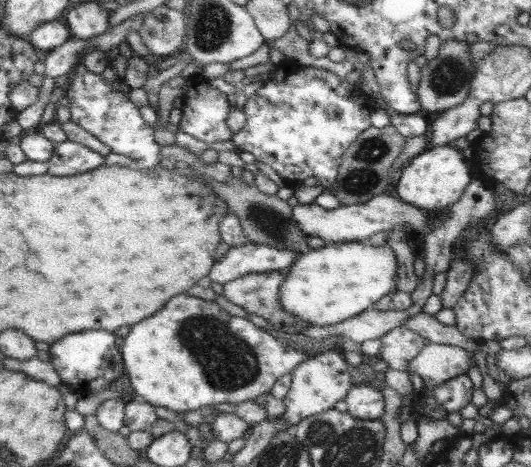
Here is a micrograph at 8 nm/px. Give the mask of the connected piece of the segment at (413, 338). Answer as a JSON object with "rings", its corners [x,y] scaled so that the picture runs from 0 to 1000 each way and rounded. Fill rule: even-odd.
{"rings":[[[765,696],[750,698],[718,719],[719,745],[712,771],[729,775],[734,790],[766,794],[768,775],[798,745],[798,726]]]}

